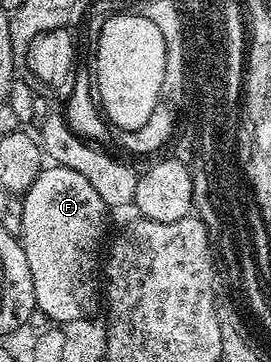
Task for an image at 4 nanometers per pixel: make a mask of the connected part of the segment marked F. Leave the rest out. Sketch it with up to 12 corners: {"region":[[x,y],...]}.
{"region":[[79,172],[23,195],[36,309],[86,313],[107,207]]}

